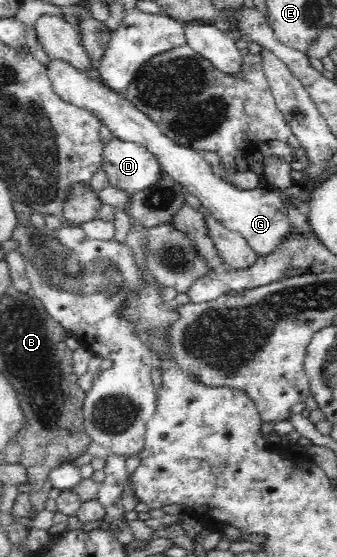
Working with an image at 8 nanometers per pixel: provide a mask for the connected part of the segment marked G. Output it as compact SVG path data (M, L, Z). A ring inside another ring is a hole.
M56 58L51 59L45 67L54 92L62 100L91 112L102 125L111 130L114 137L146 147L146 150L158 159L163 172L166 172L172 182L186 187L191 195L200 199L201 210L208 210L218 223L242 236L257 257L266 258L290 236L292 228L290 216L279 192L269 190L268 187L239 190L232 183L227 183L214 175L211 165L203 157L203 152L176 144L124 94L114 92L102 84L99 78L92 79L84 71Z

